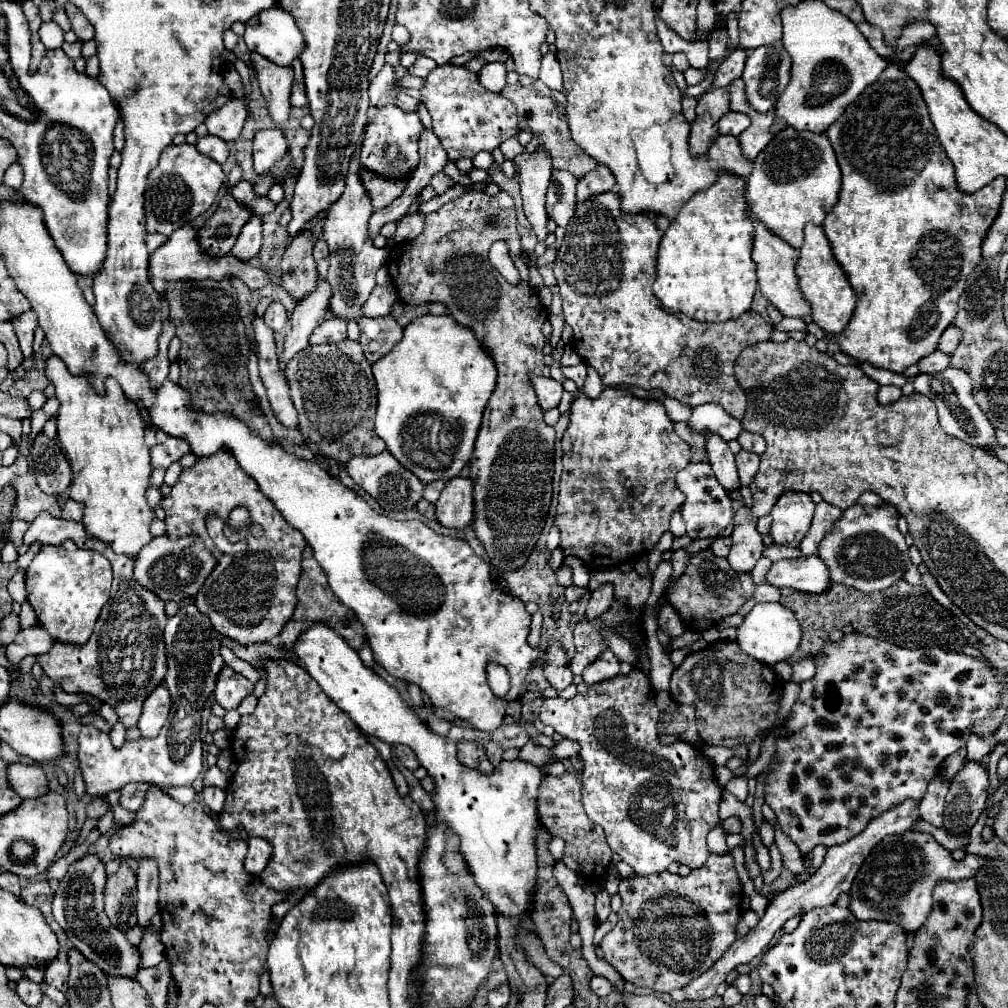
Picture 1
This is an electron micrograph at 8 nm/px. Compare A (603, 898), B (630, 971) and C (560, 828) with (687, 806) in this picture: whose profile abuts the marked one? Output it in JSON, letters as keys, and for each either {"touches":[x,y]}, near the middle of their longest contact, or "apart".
{"A":"apart","B":{"touches":[652,874]},"C":{"touches":[592,820]}}

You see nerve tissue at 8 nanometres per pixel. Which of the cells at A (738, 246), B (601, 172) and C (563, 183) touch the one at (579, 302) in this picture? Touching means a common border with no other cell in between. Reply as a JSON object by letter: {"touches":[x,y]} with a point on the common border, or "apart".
{"A":{"touches":[709,322]},"B":{"touches":[597,194]},"C":{"touches":[572,216]}}

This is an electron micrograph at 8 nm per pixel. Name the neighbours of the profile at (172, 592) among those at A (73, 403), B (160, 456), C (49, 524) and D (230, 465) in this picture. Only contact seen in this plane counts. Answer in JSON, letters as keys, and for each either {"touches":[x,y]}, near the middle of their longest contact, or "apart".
{"A":{"touches":[143,546]},"B":"apart","C":{"touches":[143,585]},"D":{"touches":[182,536]}}

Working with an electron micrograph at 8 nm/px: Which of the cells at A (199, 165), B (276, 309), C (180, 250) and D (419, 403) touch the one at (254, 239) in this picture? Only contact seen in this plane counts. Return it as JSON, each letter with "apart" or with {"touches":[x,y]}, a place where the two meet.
{"A":"apart","B":"apart","C":{"touches":[236,258]},"D":"apart"}

